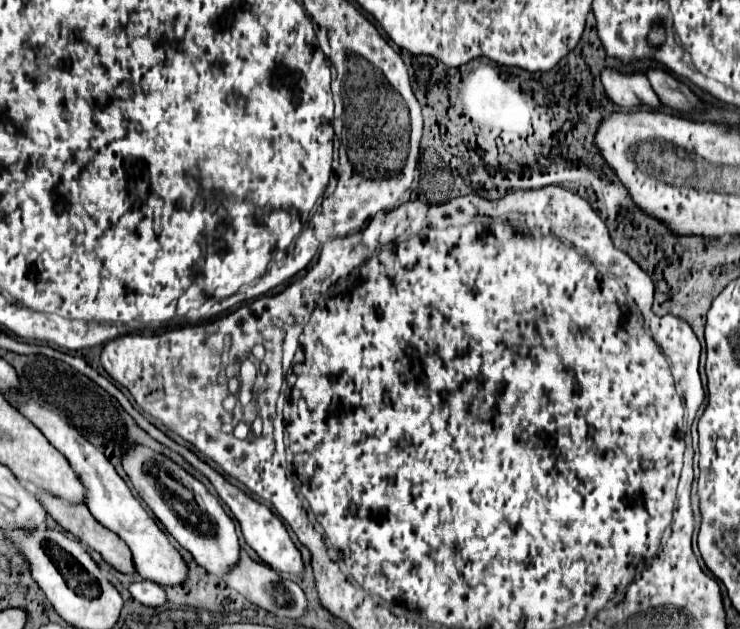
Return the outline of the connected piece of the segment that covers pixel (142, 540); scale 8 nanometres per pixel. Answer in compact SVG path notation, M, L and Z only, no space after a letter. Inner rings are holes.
M33 398L23 400L15 408L27 420L31 420L45 434L45 438L69 460L69 466L73 468L73 472L77 474L77 478L85 490L85 504L87 504L89 512L93 514L93 518L97 522L101 522L107 530L115 532L129 546L129 550L133 554L135 572L157 584L169 584L169 586L181 584L187 574L187 566L185 566L183 558L171 546L167 536L159 530L155 518L151 518L149 512L141 506L141 502L131 494L129 486L115 472L113 464L105 458L105 454L101 454L81 434L77 434L77 430L65 418L61 418L55 410L41 406L37 400L33 400Z

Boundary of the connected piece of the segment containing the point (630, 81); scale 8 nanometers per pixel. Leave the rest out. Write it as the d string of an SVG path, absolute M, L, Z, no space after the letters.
M603 70L601 82L605 88L605 94L623 110L635 110L637 106L647 108L659 108L661 100L653 92L647 76L635 74L635 76L621 76L615 70Z

